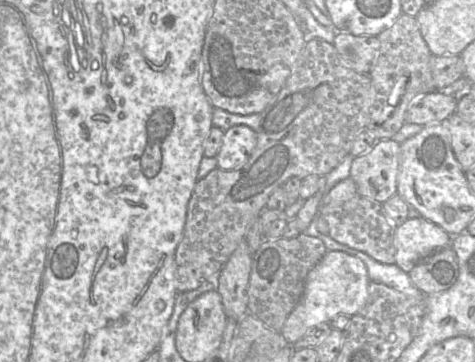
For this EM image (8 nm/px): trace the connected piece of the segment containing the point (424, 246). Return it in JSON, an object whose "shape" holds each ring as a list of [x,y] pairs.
{"shape":[[[423,217],[409,218],[395,228],[395,264],[409,273],[418,263],[452,243],[452,237]]]}

